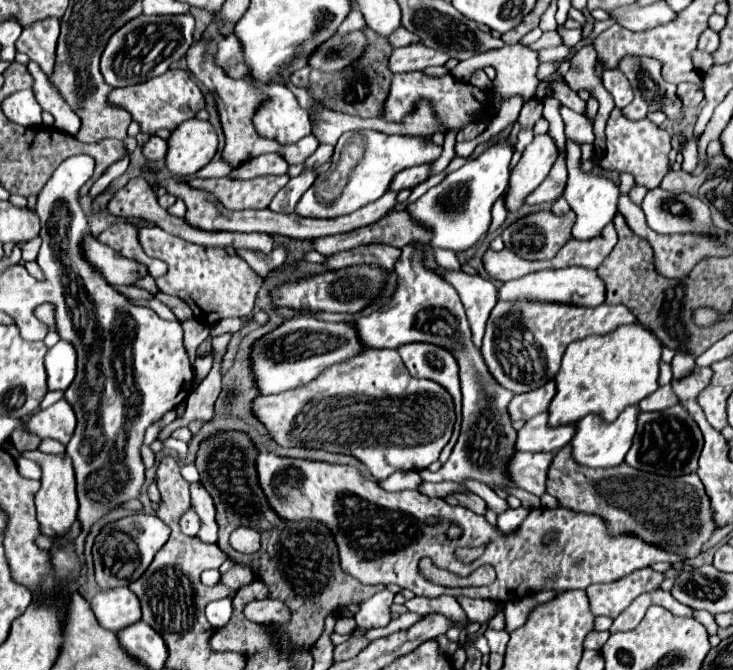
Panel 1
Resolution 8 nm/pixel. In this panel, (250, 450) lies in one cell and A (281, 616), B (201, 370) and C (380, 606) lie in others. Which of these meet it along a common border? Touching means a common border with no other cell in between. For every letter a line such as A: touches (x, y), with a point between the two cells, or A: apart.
A: touches (285, 605)
B: apart
C: touches (372, 595)

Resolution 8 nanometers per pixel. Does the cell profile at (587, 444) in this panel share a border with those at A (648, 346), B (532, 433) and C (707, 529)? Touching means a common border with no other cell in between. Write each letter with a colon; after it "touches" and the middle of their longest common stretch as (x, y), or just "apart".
A: touches (603, 418)
B: touches (575, 433)
C: touches (588, 465)

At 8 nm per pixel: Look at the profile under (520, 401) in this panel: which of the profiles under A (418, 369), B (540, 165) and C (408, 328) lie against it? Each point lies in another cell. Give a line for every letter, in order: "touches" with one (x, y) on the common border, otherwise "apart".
A: apart
B: apart
C: touches (508, 408)

